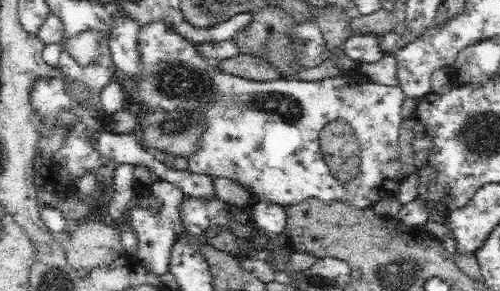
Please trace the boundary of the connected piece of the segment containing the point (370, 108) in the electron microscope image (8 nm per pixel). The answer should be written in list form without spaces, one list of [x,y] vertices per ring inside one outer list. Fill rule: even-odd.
[[[151,22],[140,28],[140,63],[142,74],[138,83],[125,81],[123,88],[127,103],[140,102],[146,106],[160,106],[163,110],[186,110],[201,114],[205,118],[205,127],[200,148],[194,156],[188,158],[188,172],[229,178],[251,191],[255,200],[266,200],[283,207],[298,204],[314,198],[324,202],[347,200],[358,209],[365,209],[377,203],[382,197],[396,197],[400,185],[407,175],[400,165],[399,130],[402,118],[402,103],[405,95],[399,86],[385,86],[366,79],[357,68],[348,74],[326,78],[320,81],[300,81],[294,76],[274,81],[252,81],[228,75],[212,66],[195,48],[195,44],[184,40],[164,22]],[[341,118],[356,133],[360,144],[361,160],[358,174],[345,183],[340,183],[330,172],[320,149],[320,132],[326,124]]]

